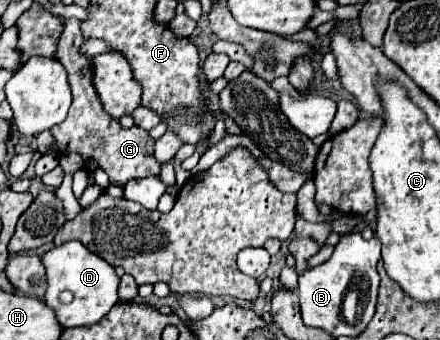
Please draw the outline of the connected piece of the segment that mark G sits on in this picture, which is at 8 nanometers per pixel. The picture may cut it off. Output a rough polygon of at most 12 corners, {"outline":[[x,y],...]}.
{"outline":[[63,19],[57,59],[73,103],[51,129],[121,187],[159,175],[155,141],[99,107],[79,19]]}

